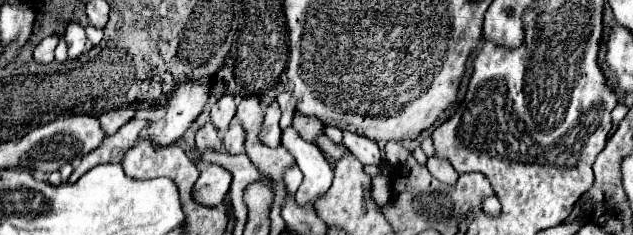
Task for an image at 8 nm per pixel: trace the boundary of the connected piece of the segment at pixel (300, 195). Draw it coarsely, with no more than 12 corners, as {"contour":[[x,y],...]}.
{"contour":[[292,125],[282,145],[296,159],[304,181],[298,205],[314,205],[332,185],[332,169]]}

